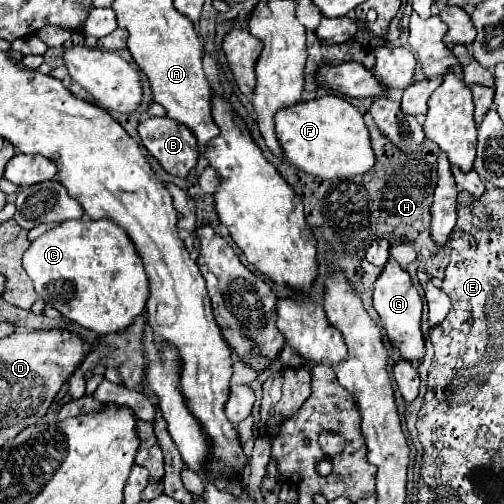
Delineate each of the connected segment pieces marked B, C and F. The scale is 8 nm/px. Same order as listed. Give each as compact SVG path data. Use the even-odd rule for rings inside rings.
M146 118L140 120L138 134L166 172L184 178L196 166L198 144L184 124L170 118Z
M90 218L64 220L56 228L36 238L24 252L22 262L24 270L34 282L36 292L40 294L40 298L46 300L46 304L56 308L68 320L98 334L112 334L126 330L132 324L132 320L146 308L148 280L142 268L142 260L138 252L132 248L128 234L110 220L90 220Z
M326 94L310 102L280 108L274 116L274 126L284 158L306 174L324 180L348 178L368 172L374 164L370 136L362 114L338 94Z

